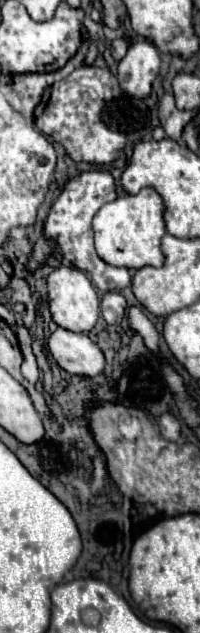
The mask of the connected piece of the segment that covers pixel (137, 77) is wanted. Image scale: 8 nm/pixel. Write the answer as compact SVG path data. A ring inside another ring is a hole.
M138 41L130 45L126 57L118 63L120 89L136 99L148 97L152 81L158 75L158 69L160 69L160 55L150 41Z

